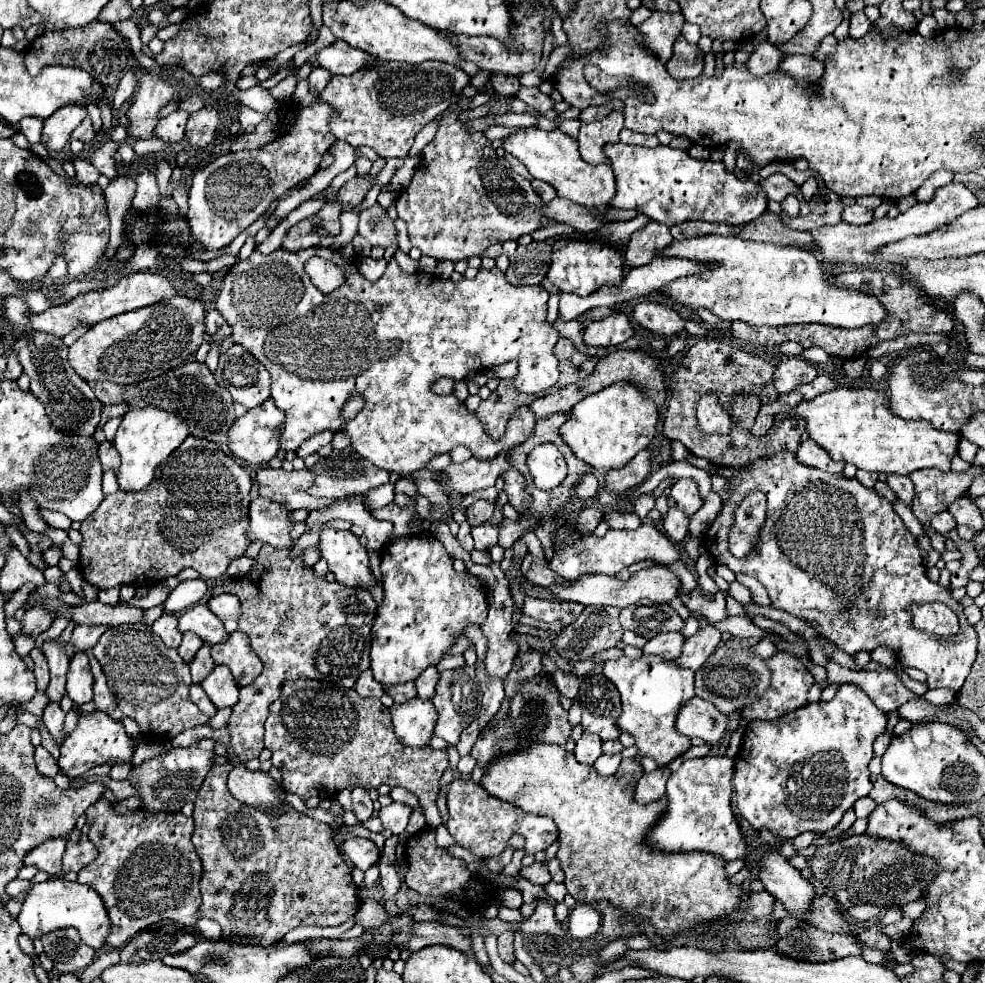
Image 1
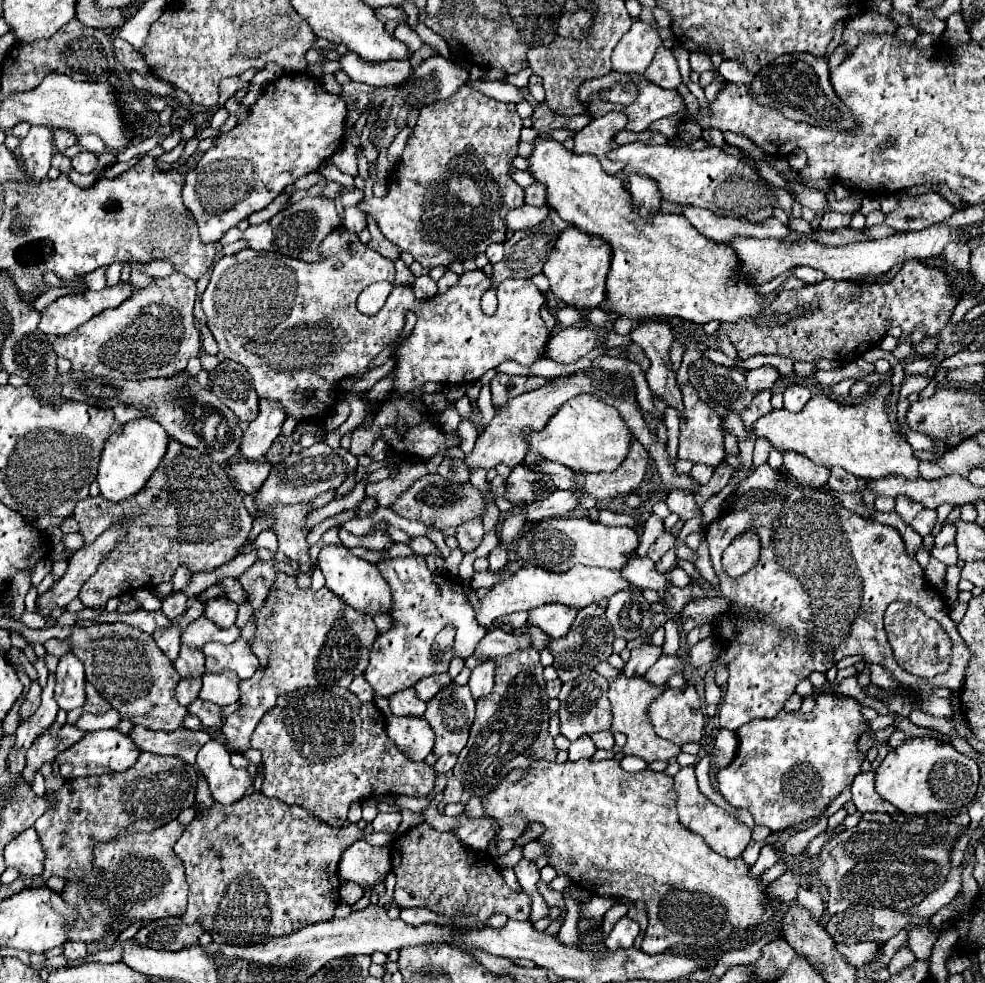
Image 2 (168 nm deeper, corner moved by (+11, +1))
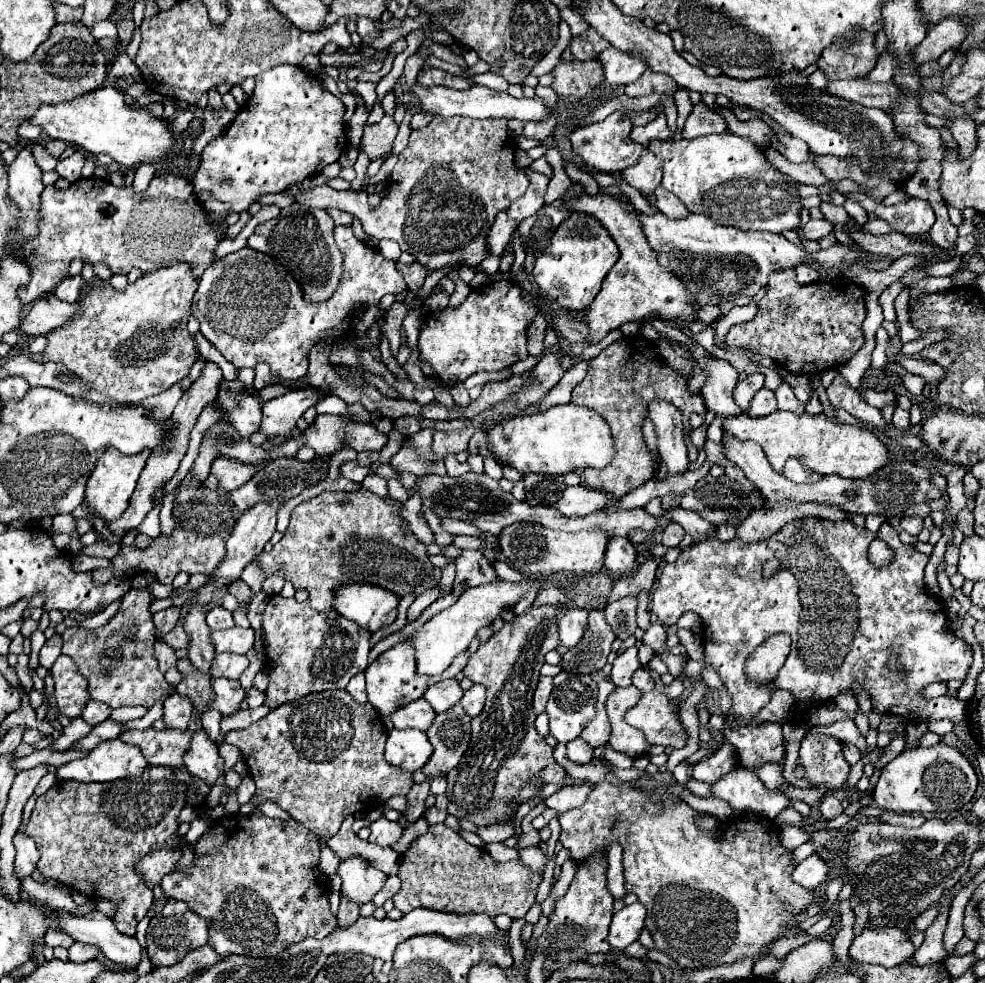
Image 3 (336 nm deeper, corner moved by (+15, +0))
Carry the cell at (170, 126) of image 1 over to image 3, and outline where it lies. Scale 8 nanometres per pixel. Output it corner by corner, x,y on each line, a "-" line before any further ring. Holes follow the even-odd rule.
76,151
72,157
68,159
60,159
56,165
56,173
60,177
66,177
68,181
78,181
82,175
82,167
84,167
84,155
80,151

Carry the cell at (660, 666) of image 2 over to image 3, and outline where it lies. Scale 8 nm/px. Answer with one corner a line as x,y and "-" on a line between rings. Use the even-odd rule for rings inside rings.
642,667
632,675
632,685
636,685
640,691
652,691
654,689
654,679
652,679
650,671

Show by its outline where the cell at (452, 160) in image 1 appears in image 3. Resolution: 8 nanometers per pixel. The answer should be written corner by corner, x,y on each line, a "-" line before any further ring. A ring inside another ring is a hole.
434,117
426,127
412,131
406,149
398,155
398,163
388,179
388,191
382,203
372,209
364,191
336,191
328,185
300,191
298,185
288,189
298,203
310,207
336,207
360,219
366,235
376,239
392,239
402,251
408,251
426,269
444,269
456,263
480,265
488,253
488,229
496,215
512,205
514,199
528,189
528,175
514,163
516,143
508,133
508,119
472,119
472,117

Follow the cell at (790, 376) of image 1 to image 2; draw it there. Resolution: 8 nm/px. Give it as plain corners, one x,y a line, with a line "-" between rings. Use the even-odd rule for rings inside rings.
762,366
756,370
750,370
746,376
746,388
750,392
760,392
760,390
768,390
776,380
778,380
778,370
772,366

